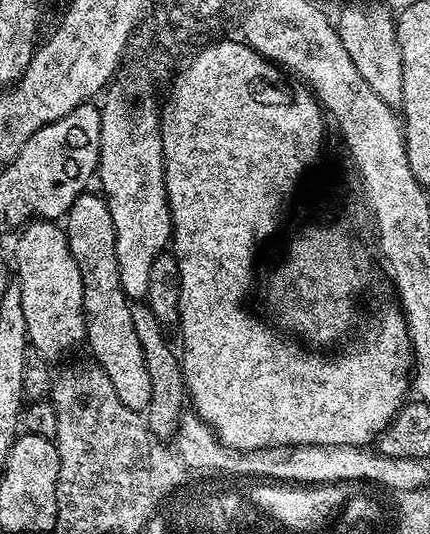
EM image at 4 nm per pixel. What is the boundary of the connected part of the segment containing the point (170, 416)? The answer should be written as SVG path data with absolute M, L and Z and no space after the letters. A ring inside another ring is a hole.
M144 302L134 303L131 307L131 322L135 322L135 335L139 337L139 346L143 350L143 362L147 362L147 374L151 374L151 402L147 409L147 423L150 432L154 437L169 436L176 433L181 425L183 409L181 399L184 401L187 396L185 376L181 372L181 362L178 353L169 345L165 337L166 325L155 318L155 314Z

